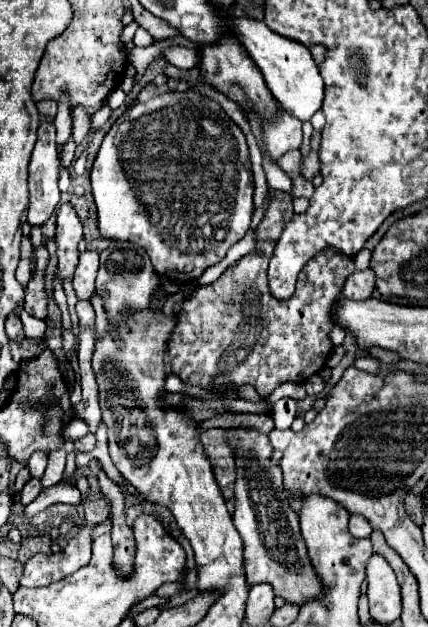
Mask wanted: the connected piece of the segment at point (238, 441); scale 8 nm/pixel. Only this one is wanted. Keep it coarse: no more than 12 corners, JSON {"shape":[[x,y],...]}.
{"shape":[[230,426],[244,576],[318,600],[298,514],[266,434]]}

